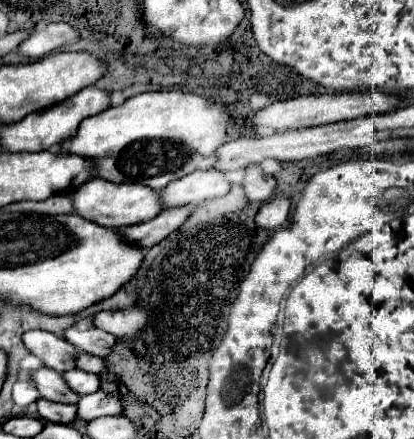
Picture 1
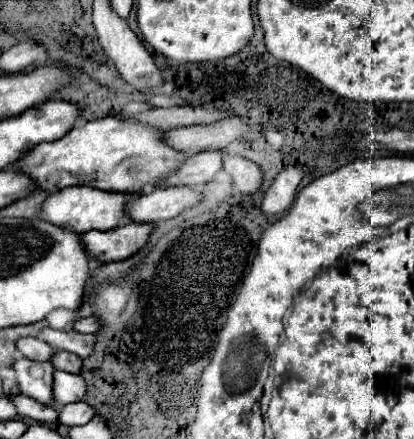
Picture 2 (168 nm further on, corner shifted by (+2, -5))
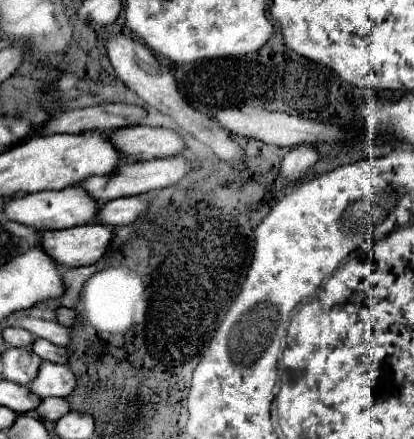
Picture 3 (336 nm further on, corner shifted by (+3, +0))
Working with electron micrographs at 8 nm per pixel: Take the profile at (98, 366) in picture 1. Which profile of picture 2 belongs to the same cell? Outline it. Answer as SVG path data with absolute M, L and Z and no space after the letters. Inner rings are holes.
M55 352L53 356L53 366L55 370L63 370L63 372L71 372L71 374L79 374L83 360L71 352Z

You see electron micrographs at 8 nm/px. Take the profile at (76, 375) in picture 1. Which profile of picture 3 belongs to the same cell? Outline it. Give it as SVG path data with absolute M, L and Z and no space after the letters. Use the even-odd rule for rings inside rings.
M42 361L38 375L32 379L28 387L32 393L36 393L42 399L44 397L68 397L70 391L74 391L76 387L76 379L68 365Z

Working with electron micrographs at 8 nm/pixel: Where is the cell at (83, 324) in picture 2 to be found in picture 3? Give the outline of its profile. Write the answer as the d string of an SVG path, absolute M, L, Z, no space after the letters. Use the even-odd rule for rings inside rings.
M58 307L56 309L56 321L64 327L72 327L76 321L76 311L68 309L68 307Z

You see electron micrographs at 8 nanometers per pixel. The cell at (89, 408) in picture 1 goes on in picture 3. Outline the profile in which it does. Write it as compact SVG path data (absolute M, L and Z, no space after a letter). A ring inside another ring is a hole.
M56 397L42 399L40 405L36 407L36 413L42 419L48 419L48 421L56 421L56 419L60 419L60 415L66 415L68 411L70 411L68 401L66 399L56 399Z

